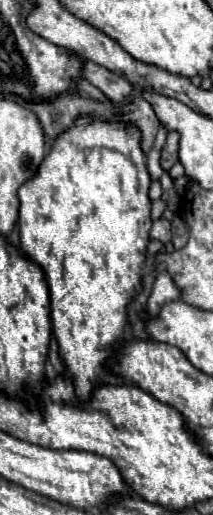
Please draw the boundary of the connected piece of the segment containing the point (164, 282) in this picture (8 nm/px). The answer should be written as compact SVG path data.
M160 272L154 286L152 286L150 298L148 298L148 312L154 316L162 304L178 300L178 298L180 298L180 290L174 286L168 272Z

